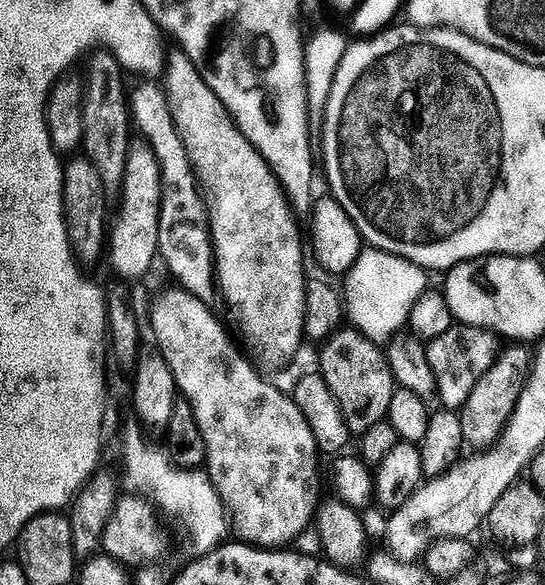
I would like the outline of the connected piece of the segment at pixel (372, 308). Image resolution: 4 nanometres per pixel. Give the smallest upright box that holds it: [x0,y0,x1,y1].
[343,249,430,344]

